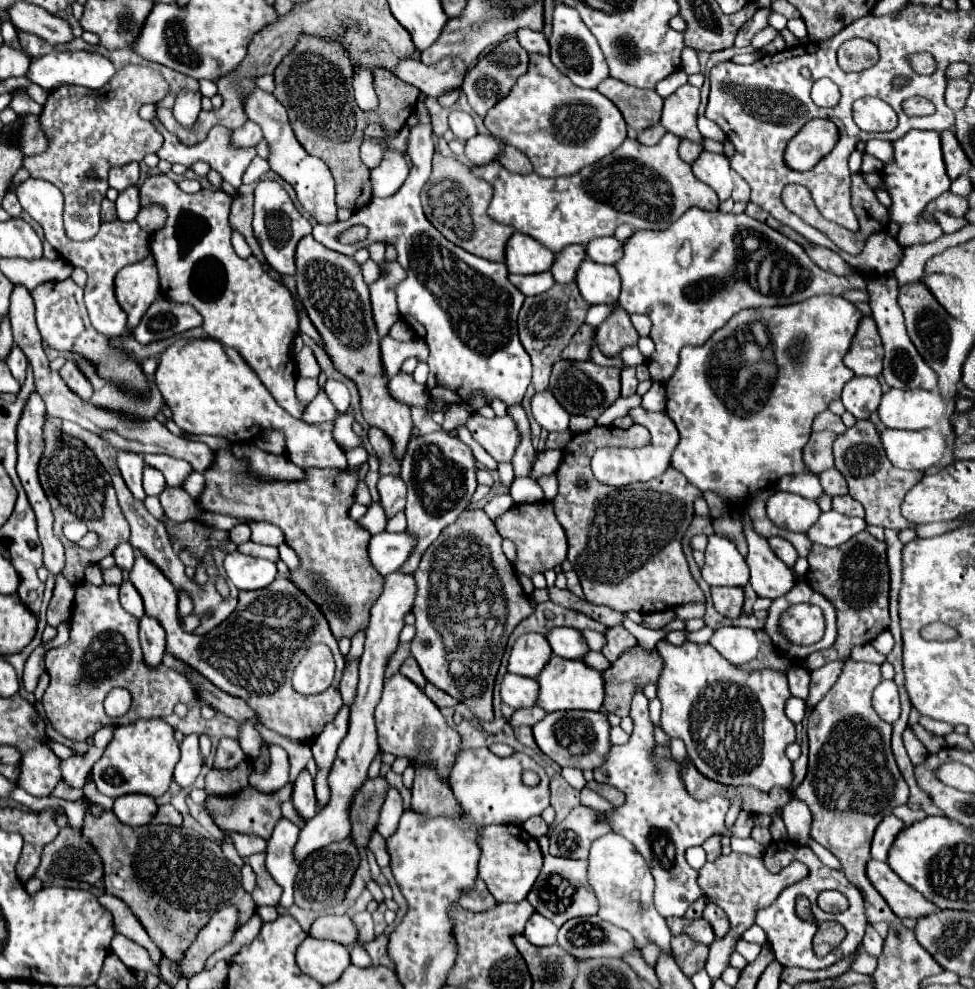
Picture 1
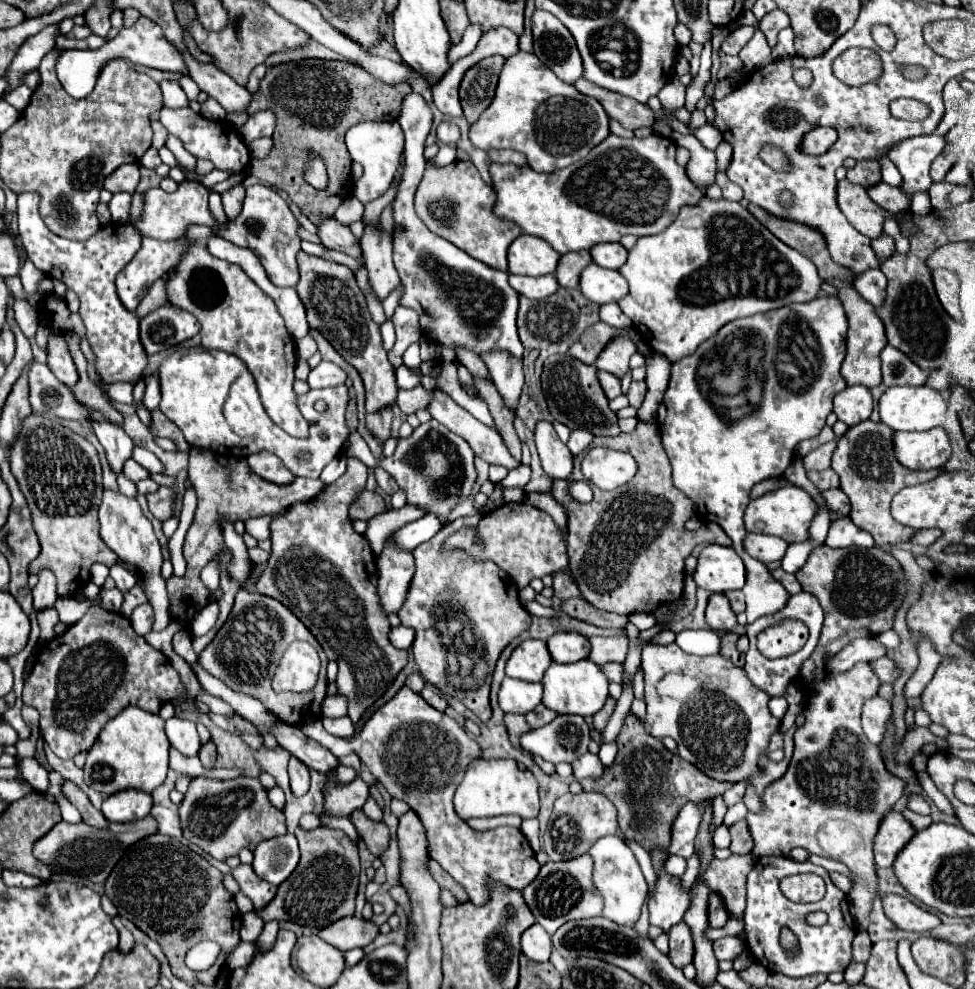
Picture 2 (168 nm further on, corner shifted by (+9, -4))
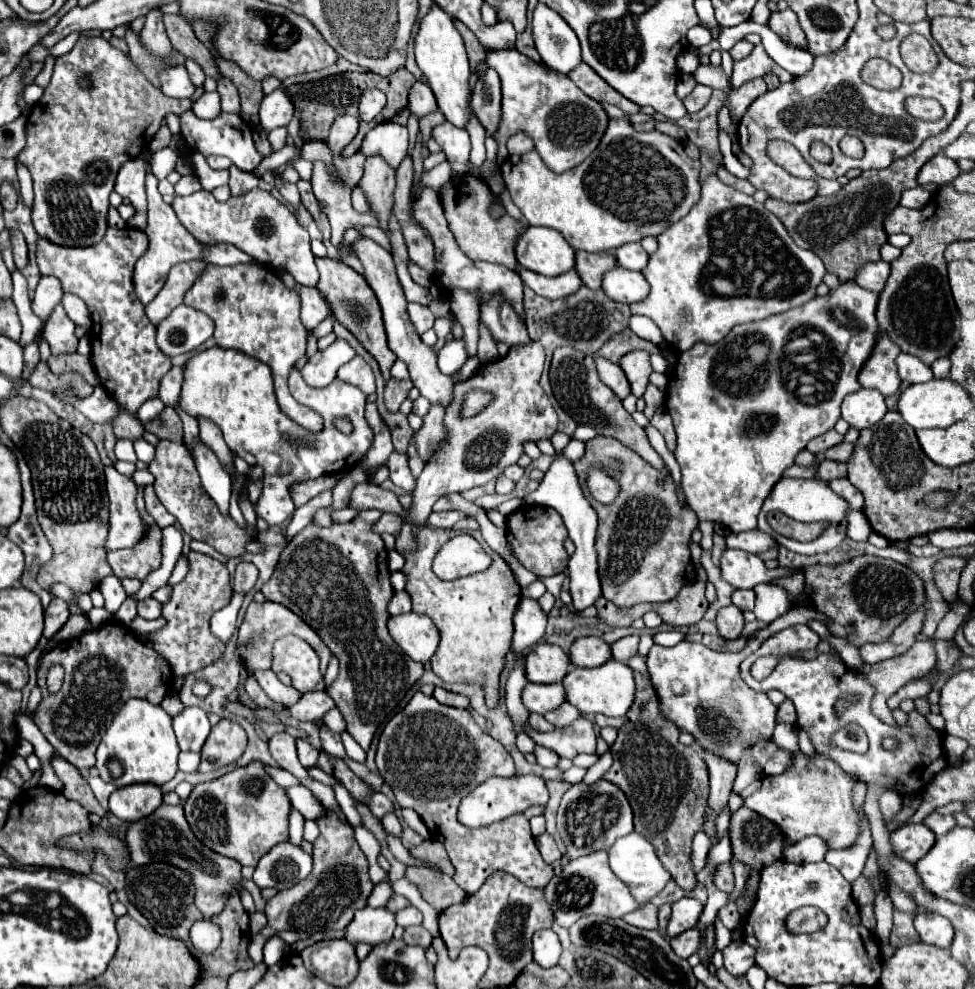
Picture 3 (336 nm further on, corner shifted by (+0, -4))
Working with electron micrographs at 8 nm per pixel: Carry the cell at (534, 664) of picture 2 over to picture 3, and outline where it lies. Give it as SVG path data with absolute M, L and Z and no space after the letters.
M548 642L536 644L526 656L526 666L524 666L528 682L536 684L562 682L568 668L570 668L568 654L560 646Z

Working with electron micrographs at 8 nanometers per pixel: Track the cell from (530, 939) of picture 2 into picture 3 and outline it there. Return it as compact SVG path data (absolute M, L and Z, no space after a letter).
M538 930L532 938L532 948L534 948L534 960L542 968L552 968L558 964L560 958L560 940L554 930Z

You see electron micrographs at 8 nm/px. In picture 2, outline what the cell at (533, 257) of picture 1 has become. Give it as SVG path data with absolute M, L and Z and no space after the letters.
M521 234L509 246L509 272L523 276L545 276L553 274L561 254L531 234Z

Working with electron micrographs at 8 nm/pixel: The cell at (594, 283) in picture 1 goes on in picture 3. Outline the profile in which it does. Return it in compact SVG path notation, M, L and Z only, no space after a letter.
M616 266L602 276L602 290L614 302L632 304L644 300L650 292L650 286L640 272L632 272Z

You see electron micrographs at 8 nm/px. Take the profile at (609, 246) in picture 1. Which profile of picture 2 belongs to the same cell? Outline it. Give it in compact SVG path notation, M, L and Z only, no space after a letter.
M597 244L591 248L591 256L595 264L611 270L619 270L627 262L627 250L621 244Z

